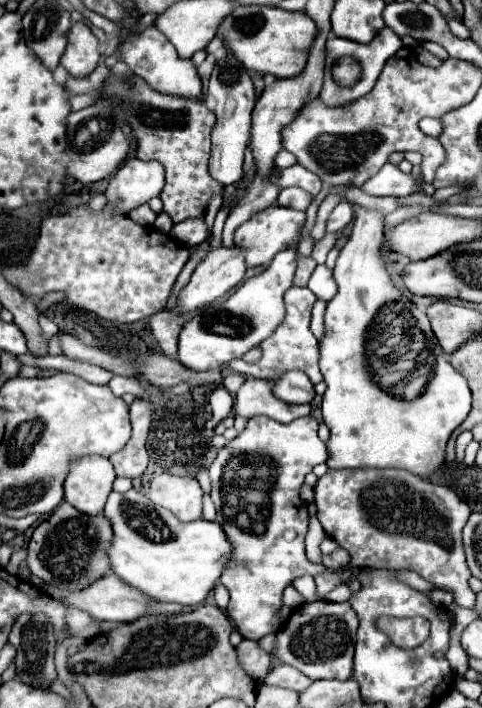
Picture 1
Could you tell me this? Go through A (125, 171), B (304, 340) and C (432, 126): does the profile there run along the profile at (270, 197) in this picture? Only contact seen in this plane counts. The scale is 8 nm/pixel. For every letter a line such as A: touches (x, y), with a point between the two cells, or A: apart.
A: apart
B: apart
C: apart

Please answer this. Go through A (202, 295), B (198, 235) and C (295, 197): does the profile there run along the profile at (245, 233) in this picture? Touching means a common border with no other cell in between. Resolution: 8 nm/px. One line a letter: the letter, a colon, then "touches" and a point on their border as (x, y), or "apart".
A: touches (244, 254)
B: apart
C: touches (290, 207)

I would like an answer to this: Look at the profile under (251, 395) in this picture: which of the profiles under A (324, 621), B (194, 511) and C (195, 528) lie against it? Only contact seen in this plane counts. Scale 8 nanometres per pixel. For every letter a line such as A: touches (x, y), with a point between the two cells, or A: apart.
A: apart
B: apart
C: apart

